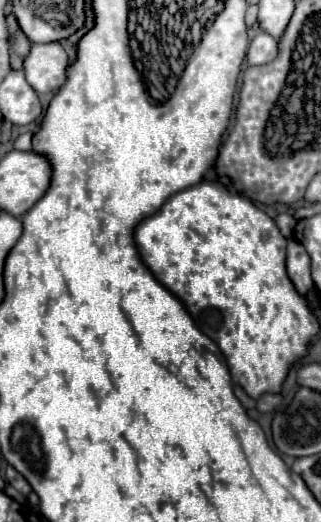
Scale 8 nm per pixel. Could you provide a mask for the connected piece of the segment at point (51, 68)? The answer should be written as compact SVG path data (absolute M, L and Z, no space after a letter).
M59 42L33 44L29 56L25 58L27 82L37 94L47 94L61 88L67 80L65 72L69 66L69 56Z

